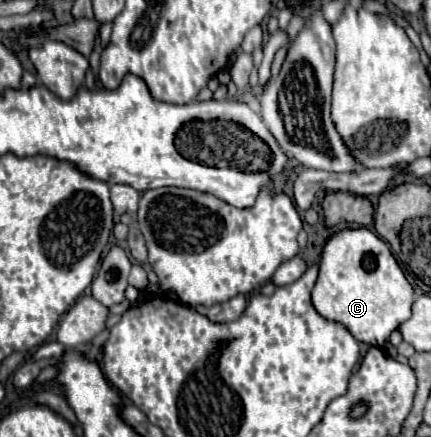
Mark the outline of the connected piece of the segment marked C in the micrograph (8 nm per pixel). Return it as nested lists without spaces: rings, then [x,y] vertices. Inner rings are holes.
[[[358,227],[358,229],[342,229],[326,239],[318,265],[318,281],[312,291],[312,305],[324,319],[342,323],[356,341],[382,347],[384,341],[390,337],[390,333],[410,317],[412,301],[414,301],[412,285],[408,283],[394,255],[390,253],[390,247],[376,233],[372,233],[366,227]]]

